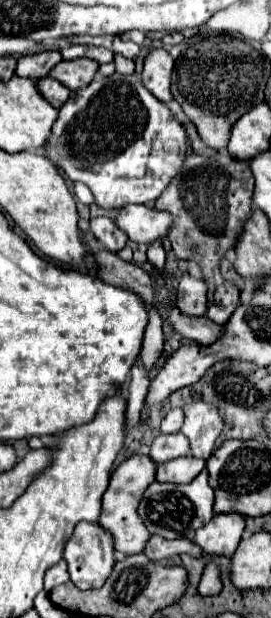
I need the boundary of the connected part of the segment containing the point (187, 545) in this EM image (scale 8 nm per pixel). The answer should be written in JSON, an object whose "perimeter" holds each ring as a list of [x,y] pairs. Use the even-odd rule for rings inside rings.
{"perimeter":[[[153,535],[145,547],[145,555],[151,561],[159,561],[159,559],[169,559],[181,553],[189,553],[193,557],[201,557],[201,547],[197,547],[191,539],[165,539],[165,537],[157,537]]]}

